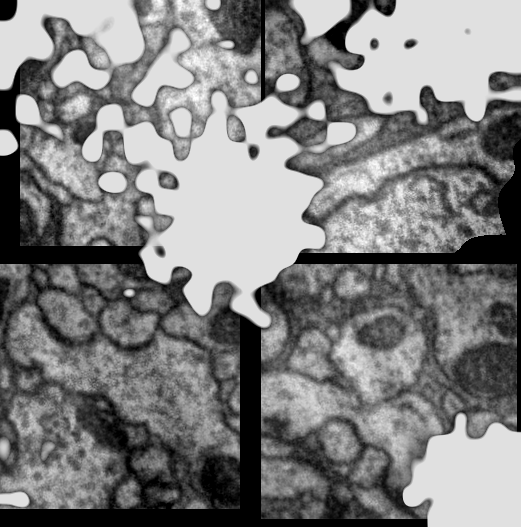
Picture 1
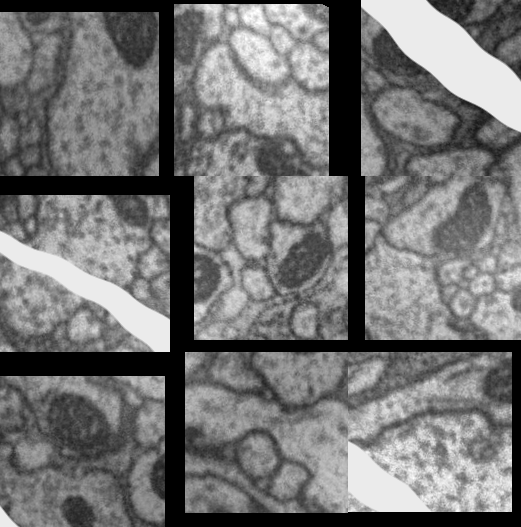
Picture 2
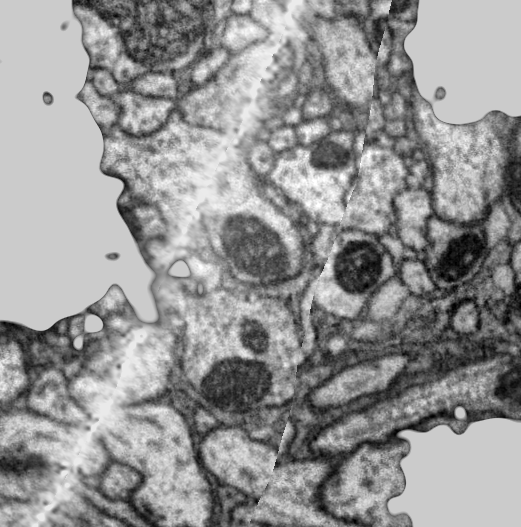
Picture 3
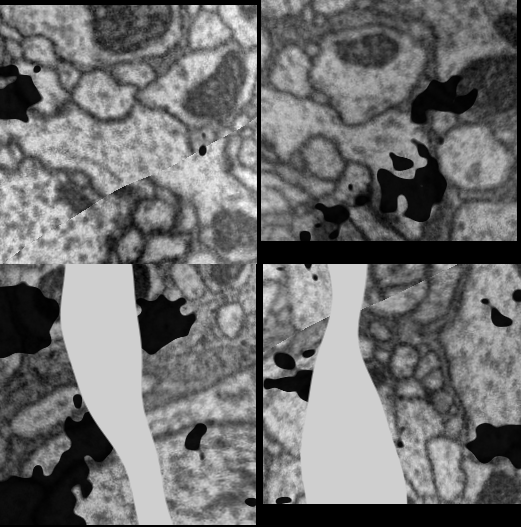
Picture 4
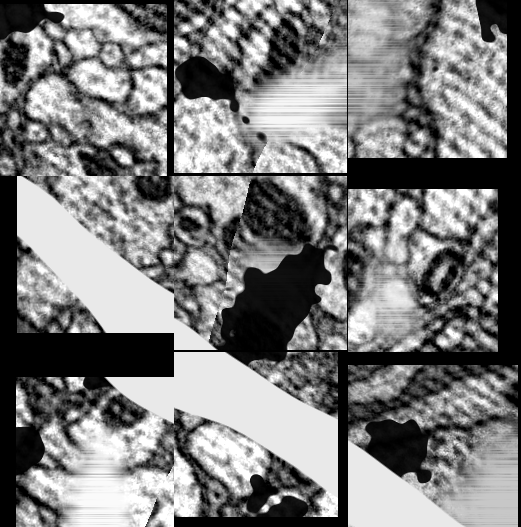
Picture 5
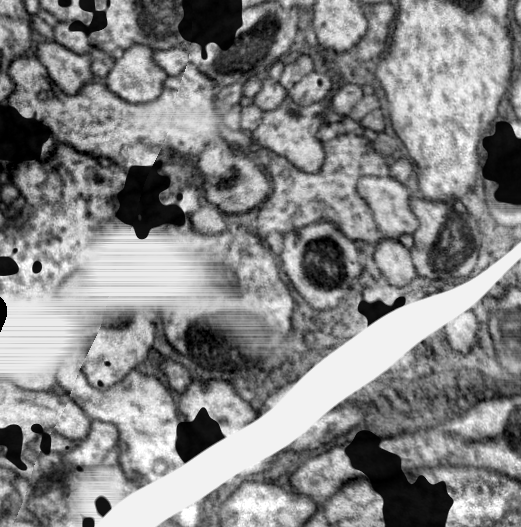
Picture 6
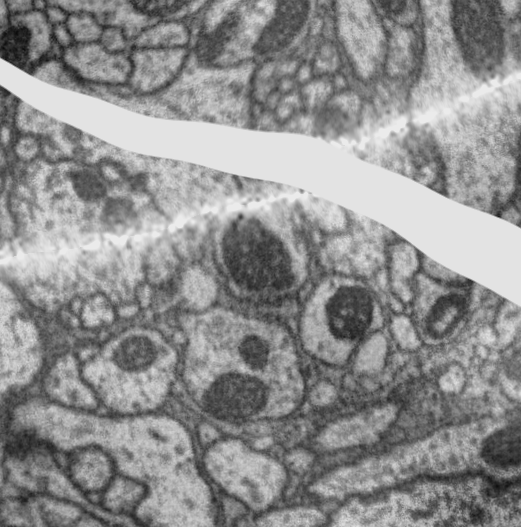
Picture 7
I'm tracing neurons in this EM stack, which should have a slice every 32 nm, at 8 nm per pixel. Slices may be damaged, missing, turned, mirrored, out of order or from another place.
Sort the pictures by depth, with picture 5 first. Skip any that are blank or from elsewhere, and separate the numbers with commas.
5, 7, 3, 2, 1, 4, 6

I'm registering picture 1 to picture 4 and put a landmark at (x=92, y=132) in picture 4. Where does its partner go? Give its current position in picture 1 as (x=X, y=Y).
(x=114, y=358)

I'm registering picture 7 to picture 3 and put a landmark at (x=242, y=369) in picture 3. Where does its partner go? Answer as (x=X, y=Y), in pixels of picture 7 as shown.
(x=241, y=383)

